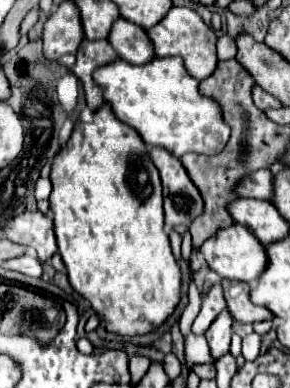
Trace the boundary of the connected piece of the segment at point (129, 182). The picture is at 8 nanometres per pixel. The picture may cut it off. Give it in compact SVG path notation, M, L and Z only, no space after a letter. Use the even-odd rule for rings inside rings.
M103 105L99 111L95 111L93 115L93 123L77 123L67 147L57 155L53 169L51 169L51 181L53 181L53 191L51 191L51 211L55 215L55 237L57 237L57 245L59 245L59 255L67 267L67 277L71 287L91 303L93 311L103 317L105 321L105 329L109 333L117 333L123 337L135 337L135 335L147 335L153 329L161 327L177 309L179 301L181 301L181 267L175 259L175 255L171 253L171 245L169 245L169 235L163 231L163 197L161 197L161 181L159 181L159 171L153 165L153 161L149 159L149 151L143 143L143 139L135 133L135 129L131 129L129 125L123 125L111 111L109 105Z

